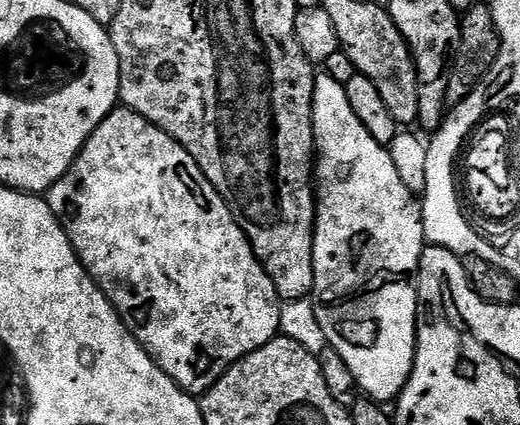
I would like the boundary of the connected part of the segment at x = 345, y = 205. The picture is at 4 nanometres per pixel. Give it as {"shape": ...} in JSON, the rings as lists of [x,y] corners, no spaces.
{"shape":[[[324,73],[319,74],[314,80],[314,149],[316,152],[316,210],[314,212],[314,244],[312,245],[312,265],[314,266],[312,302],[316,318],[320,323],[320,329],[324,331],[328,346],[336,349],[336,353],[344,357],[348,369],[352,369],[352,377],[360,388],[361,394],[373,399],[379,405],[390,405],[397,400],[404,385],[410,380],[414,364],[414,350],[418,340],[418,289],[415,279],[422,249],[427,246],[422,224],[422,209],[416,195],[410,192],[401,181],[389,150],[381,147],[372,137],[372,133],[368,133],[368,129],[360,125],[360,117],[352,113],[352,105],[348,105],[348,93],[345,86],[332,81],[332,77]]]}

